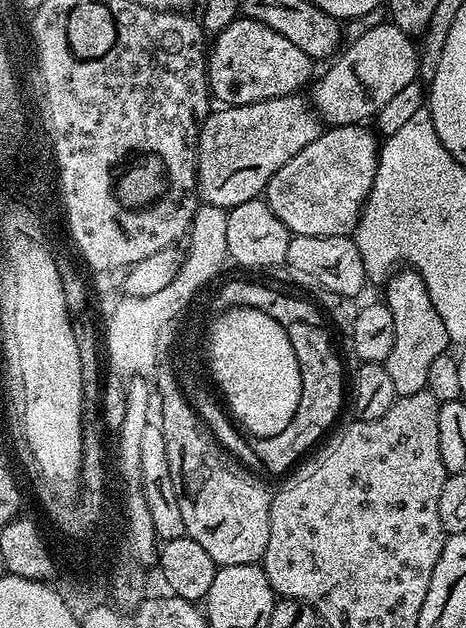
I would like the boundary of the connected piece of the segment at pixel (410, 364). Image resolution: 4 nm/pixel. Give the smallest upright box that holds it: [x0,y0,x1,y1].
[383,267,450,397]

